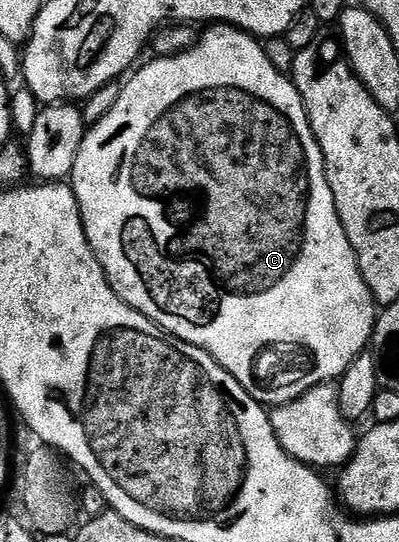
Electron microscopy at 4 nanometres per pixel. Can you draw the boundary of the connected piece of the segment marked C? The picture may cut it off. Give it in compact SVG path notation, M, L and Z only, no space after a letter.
M214 24L206 27L198 35L197 45L183 54L171 58L153 58L150 61L150 64L142 63L124 81L119 94L119 102L115 102L115 106L111 106L111 114L104 116L98 124L92 125L86 131L83 146L79 146L79 158L75 158L75 166L71 177L71 187L75 198L79 202L81 221L85 227L87 242L93 253L99 258L111 290L115 290L117 297L123 302L127 302L127 306L139 310L139 314L143 314L151 322L155 322L164 332L171 333L175 338L179 338L191 346L199 346L207 354L211 354L211 358L215 358L215 362L219 362L219 366L223 366L223 370L227 370L227 374L235 377L248 390L251 398L255 398L263 405L285 404L292 397L302 396L307 390L311 390L316 386L318 382L336 381L348 370L351 362L355 362L355 358L359 358L362 352L370 347L379 305L374 300L371 290L367 290L367 282L363 282L363 274L359 270L355 250L351 250L351 242L347 242L347 230L343 230L343 222L339 222L339 214L335 210L335 194L331 194L331 186L327 186L323 154L319 150L319 142L311 130L311 122L307 118L307 110L303 106L303 98L299 94L299 90L293 85L292 79L286 73L275 70L275 66L271 66L271 58L267 58L262 41L258 37L250 36L248 32L243 32L239 28L232 28L230 24Z

